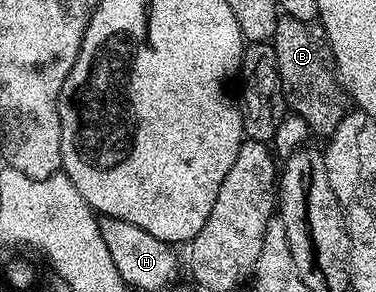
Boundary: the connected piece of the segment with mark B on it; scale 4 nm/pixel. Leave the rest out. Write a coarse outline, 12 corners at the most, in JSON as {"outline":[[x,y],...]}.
{"outline":[[279,19],[289,111],[330,137],[347,114],[321,23]]}

